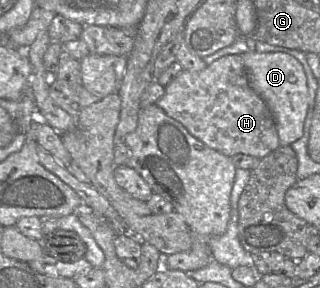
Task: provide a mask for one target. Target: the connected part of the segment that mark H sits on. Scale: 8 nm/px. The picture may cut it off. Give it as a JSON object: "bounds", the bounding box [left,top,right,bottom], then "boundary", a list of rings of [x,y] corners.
{"bounds":[156,55,280,159],"boundary":[[[242,55],[224,56],[207,65],[202,71],[181,71],[165,87],[165,93],[156,105],[169,117],[181,123],[192,136],[225,156],[246,154],[262,159],[280,147],[273,115],[264,100],[250,87]]]}

